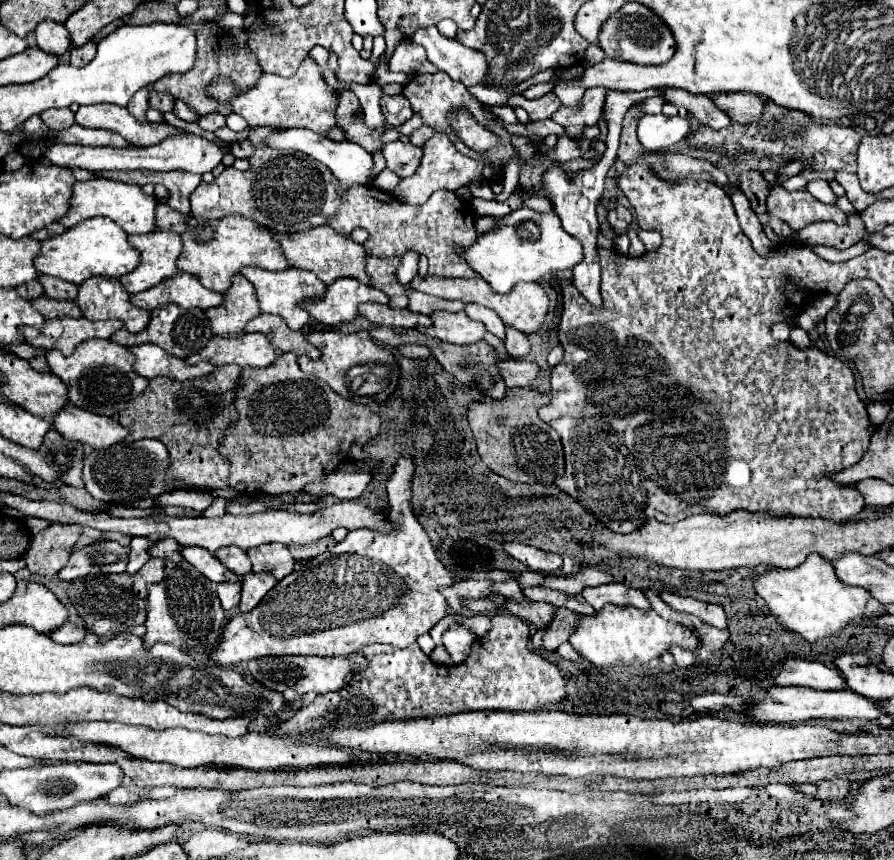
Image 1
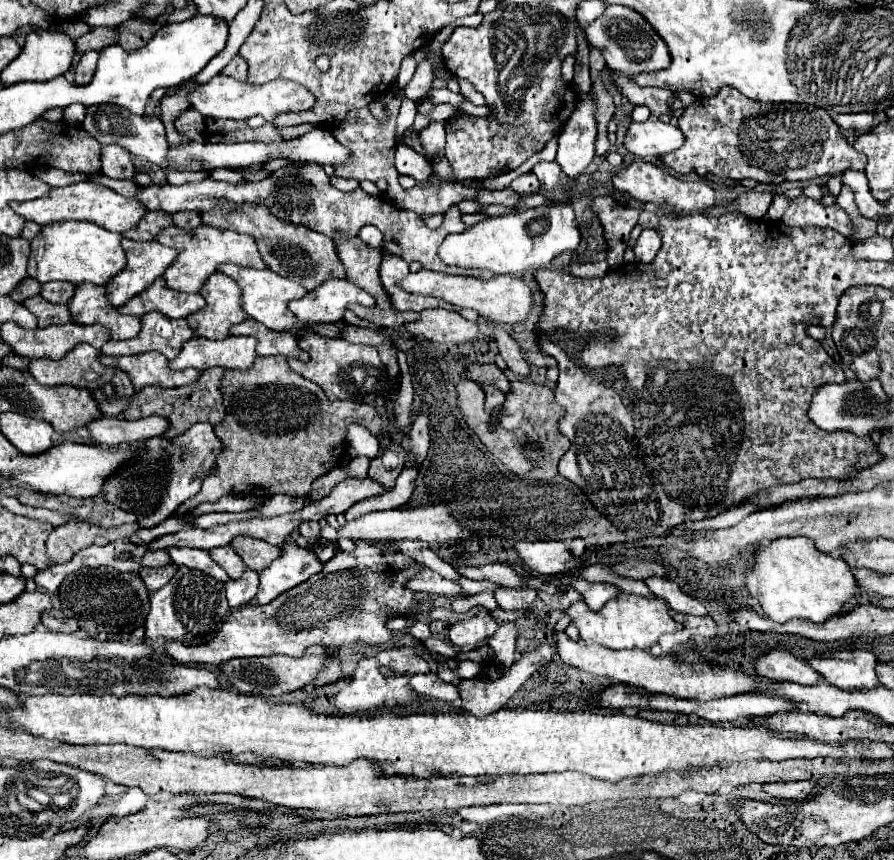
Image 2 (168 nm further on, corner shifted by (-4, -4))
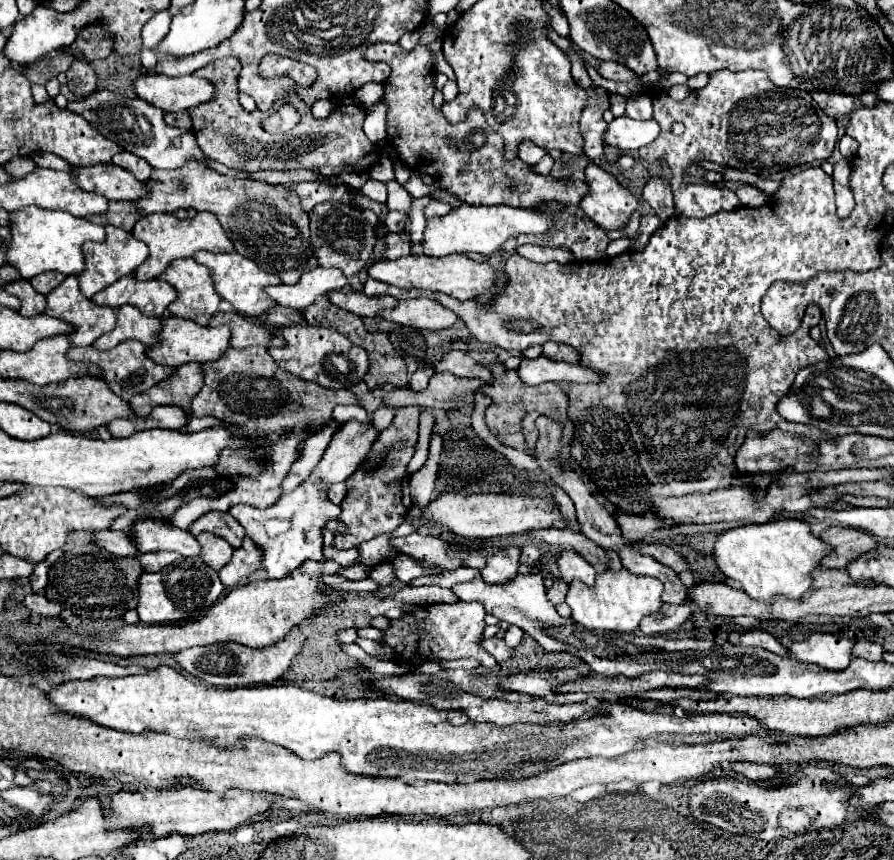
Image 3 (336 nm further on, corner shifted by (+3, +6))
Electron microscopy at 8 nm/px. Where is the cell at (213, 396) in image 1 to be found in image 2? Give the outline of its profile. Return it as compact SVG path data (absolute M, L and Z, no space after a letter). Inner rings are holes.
M210 368L204 370L202 376L188 386L182 388L158 388L158 386L146 386L142 388L142 392L138 392L134 396L134 402L128 406L128 410L124 412L124 418L128 420L136 420L136 418L146 418L150 414L162 416L168 420L170 428L164 434L164 438L174 440L176 436L184 434L192 424L198 422L210 422L212 426L218 426L222 418L226 418L226 408L224 408L224 398L222 398L222 376L224 376L224 368Z

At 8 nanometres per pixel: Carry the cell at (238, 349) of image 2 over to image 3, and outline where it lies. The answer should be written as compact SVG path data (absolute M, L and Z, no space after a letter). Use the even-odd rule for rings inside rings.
M161 318L161 330L159 330L159 342L155 346L147 348L147 358L151 358L157 364L167 364L167 366L181 366L187 362L213 362L217 360L227 348L229 348L229 338L231 330L229 326L219 326L219 328L203 328L191 320L183 318Z

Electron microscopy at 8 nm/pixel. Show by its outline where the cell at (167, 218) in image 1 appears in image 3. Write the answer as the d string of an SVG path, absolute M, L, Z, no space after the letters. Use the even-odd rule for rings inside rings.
M109 202L107 214L91 214L91 218L87 218L87 220L101 224L101 226L111 224L111 226L131 232L139 218L141 218L141 214L137 212L137 208L131 202Z

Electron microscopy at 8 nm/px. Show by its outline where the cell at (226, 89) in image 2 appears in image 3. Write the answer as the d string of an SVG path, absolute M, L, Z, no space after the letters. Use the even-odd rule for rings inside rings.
M141 74L133 80L133 90L139 98L157 106L163 112L181 112L191 106L213 100L215 86L207 80L189 76L169 78L163 74Z

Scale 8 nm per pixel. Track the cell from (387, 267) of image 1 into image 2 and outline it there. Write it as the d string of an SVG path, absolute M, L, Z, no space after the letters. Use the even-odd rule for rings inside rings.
M358 236L352 240L334 238L334 242L338 244L338 256L346 268L348 280L372 294L376 298L378 308L392 308L392 300L380 280L382 250L366 246Z

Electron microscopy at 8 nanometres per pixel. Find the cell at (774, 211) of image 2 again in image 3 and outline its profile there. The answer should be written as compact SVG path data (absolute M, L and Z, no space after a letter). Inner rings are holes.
M749 184L741 186L735 194L743 206L763 206L763 202L765 202L765 194L759 188L749 186Z

